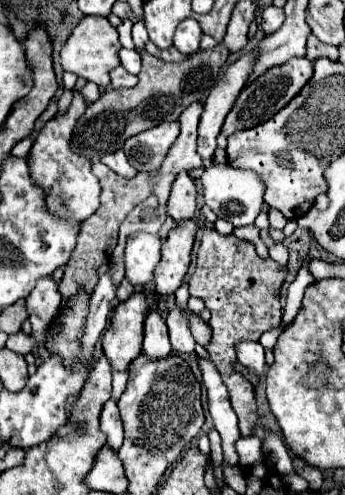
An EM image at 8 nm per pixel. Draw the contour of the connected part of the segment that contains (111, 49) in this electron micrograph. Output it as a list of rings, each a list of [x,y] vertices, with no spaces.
[[[83,17],[75,29],[71,31],[69,39],[65,41],[59,57],[61,57],[61,67],[63,71],[71,71],[77,77],[85,81],[93,81],[99,85],[99,89],[107,89],[109,83],[109,71],[119,65],[119,51],[121,43],[117,37],[117,29],[105,19],[105,17]]]

